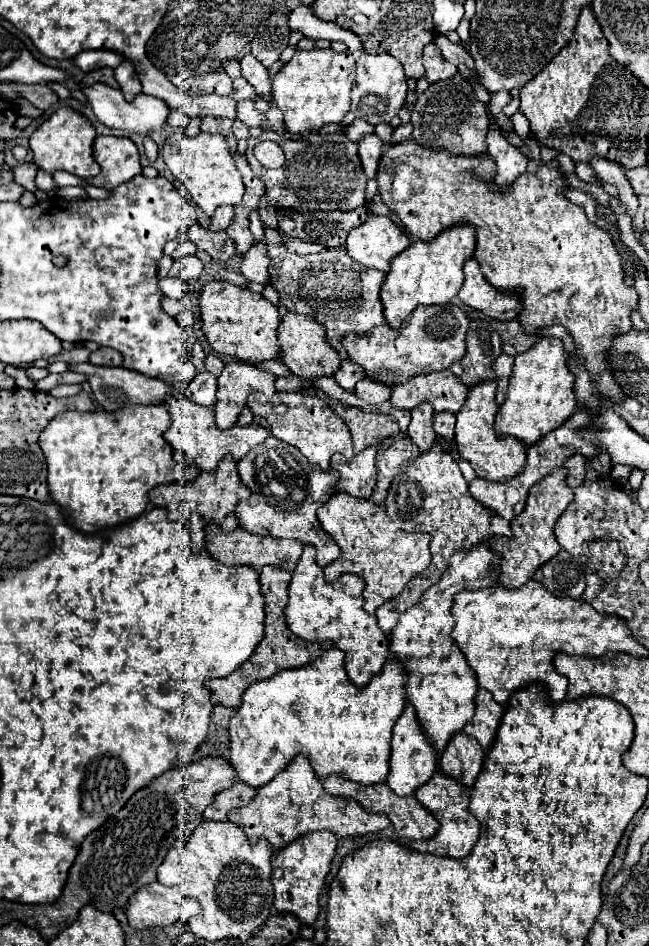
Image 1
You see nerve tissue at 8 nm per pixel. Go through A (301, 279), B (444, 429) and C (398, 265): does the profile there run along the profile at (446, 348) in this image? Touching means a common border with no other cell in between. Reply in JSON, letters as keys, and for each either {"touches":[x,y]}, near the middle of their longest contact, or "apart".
{"A":{"touches":[347,334]},"B":"apart","C":{"touches":[427,305]}}

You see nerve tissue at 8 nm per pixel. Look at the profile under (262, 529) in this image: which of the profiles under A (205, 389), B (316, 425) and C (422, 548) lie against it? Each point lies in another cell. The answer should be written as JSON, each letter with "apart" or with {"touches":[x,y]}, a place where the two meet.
{"A":"apart","B":{"touches":[301,452]},"C":{"touches":[326,531]}}

